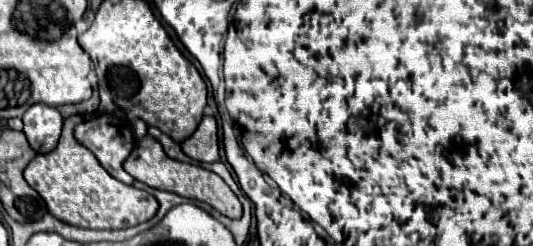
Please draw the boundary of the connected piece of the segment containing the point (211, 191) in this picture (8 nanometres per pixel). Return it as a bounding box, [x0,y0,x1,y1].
[124,136,242,218]

